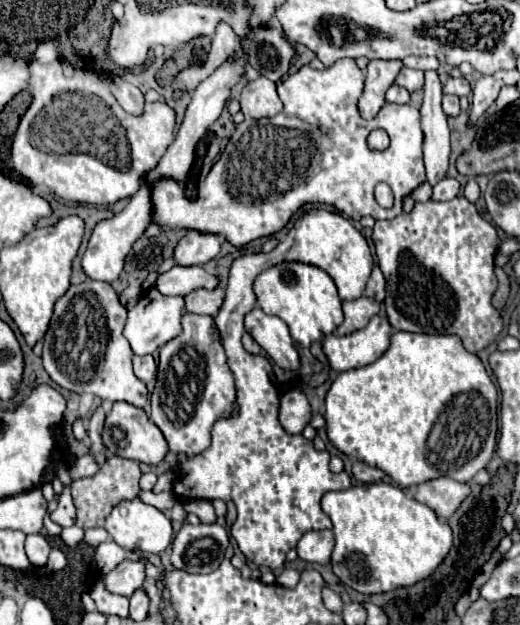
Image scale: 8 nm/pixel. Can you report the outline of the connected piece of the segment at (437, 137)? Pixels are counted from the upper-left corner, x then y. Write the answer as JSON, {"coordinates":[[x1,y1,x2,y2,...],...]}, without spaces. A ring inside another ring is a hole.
{"coordinates":[[426,71,424,83,424,103,420,107,422,113,422,131,424,131,424,165,426,165,426,181,436,185,446,177,448,157,450,157,450,131,448,119,442,113,442,85,436,71]]}

